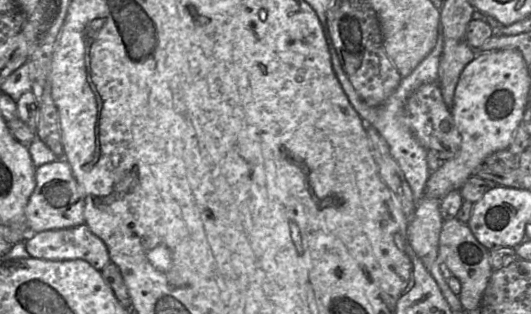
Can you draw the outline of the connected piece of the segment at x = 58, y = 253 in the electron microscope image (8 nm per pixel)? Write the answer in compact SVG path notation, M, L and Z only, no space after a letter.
M85 223L72 228L41 231L24 243L33 258L51 261L82 259L98 271L110 263L107 246Z

